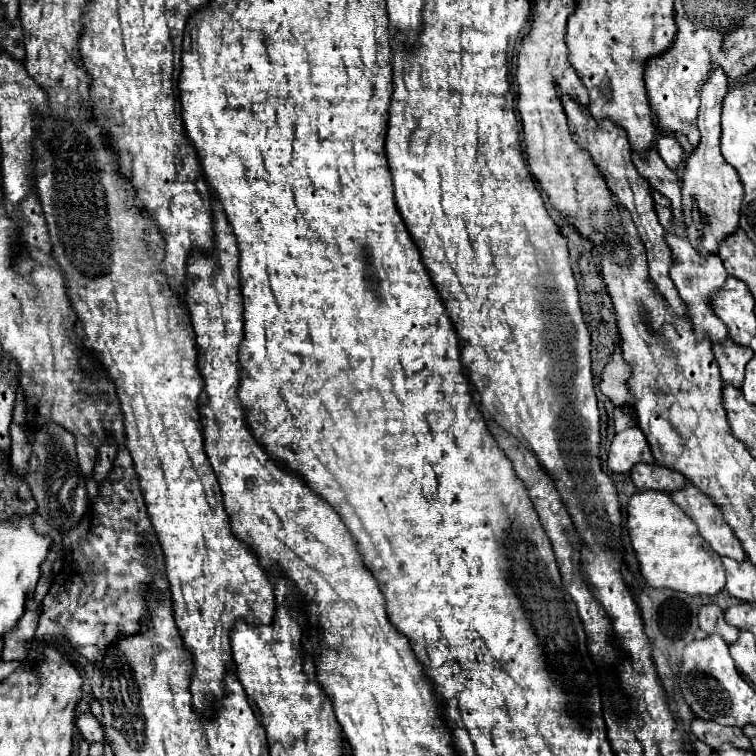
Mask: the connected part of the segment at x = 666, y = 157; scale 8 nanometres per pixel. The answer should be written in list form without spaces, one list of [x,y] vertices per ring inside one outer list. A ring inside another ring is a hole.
[[[661,135],[659,139],[657,139],[657,151],[659,151],[659,155],[661,155],[661,159],[665,161],[665,165],[669,167],[669,169],[677,169],[677,165],[681,163],[681,159],[683,159],[683,149],[681,149],[681,145],[679,145],[679,141],[673,137],[673,135]]]

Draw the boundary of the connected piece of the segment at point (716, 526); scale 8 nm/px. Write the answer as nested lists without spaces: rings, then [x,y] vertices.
[[[687,483],[683,489],[671,493],[671,499],[689,517],[693,517],[693,521],[697,521],[701,537],[713,547],[713,551],[737,561],[743,561],[747,557],[733,529],[723,519],[721,509],[715,505],[715,501],[709,495],[701,493],[695,485]]]

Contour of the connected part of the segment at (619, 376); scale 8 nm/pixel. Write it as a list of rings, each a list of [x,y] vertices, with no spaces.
[[[617,347],[613,357],[609,359],[609,363],[605,365],[603,371],[603,379],[599,383],[599,389],[603,395],[607,395],[617,407],[631,407],[633,405],[633,397],[627,391],[627,379],[629,379],[631,371],[629,365],[623,361],[621,357],[621,349]]]

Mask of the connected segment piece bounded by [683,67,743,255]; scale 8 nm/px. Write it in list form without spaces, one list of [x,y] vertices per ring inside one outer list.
[[[721,67],[713,71],[709,81],[701,89],[701,109],[699,109],[699,131],[701,131],[701,143],[691,153],[685,165],[683,175],[683,193],[685,193],[685,207],[693,205],[693,199],[697,199],[697,207],[701,215],[709,213],[709,225],[705,223],[703,229],[703,241],[699,241],[697,229],[689,225],[689,239],[693,245],[697,245],[699,253],[715,253],[717,241],[725,237],[725,233],[733,233],[739,225],[739,207],[743,201],[743,185],[739,181],[739,173],[721,157],[719,141],[721,141],[721,97],[725,95],[725,89],[729,87],[729,79]]]

